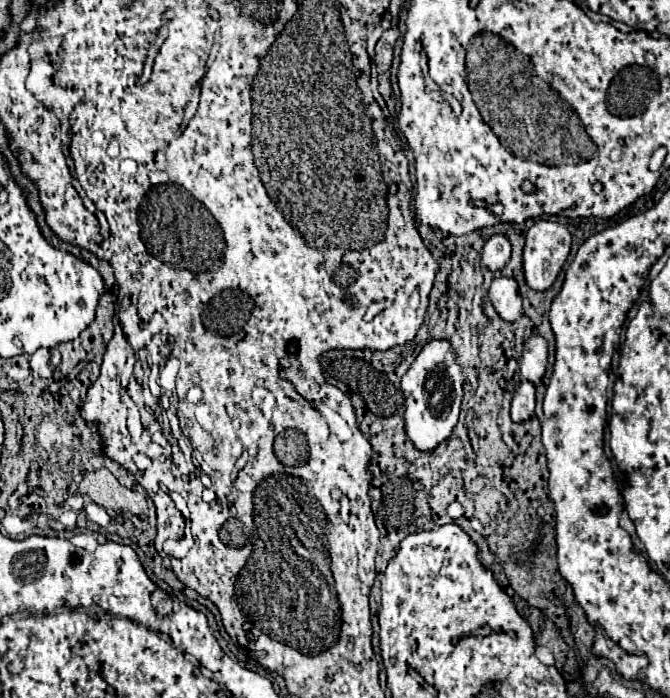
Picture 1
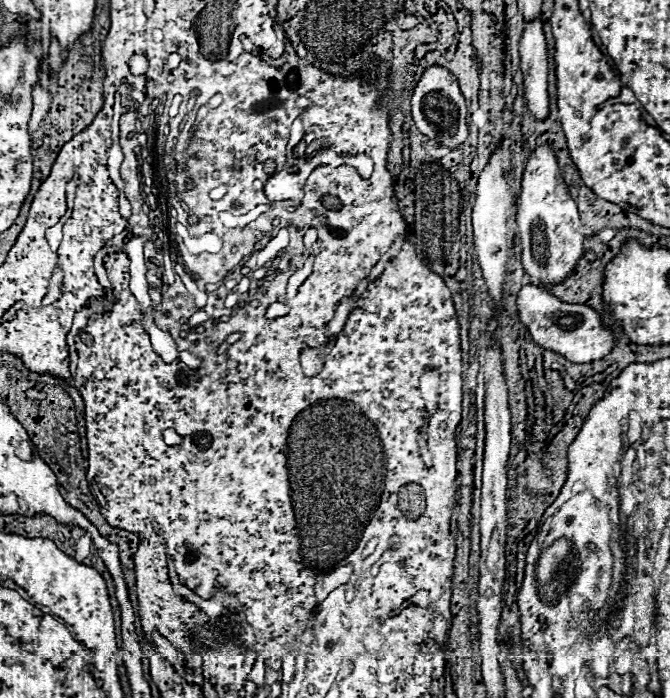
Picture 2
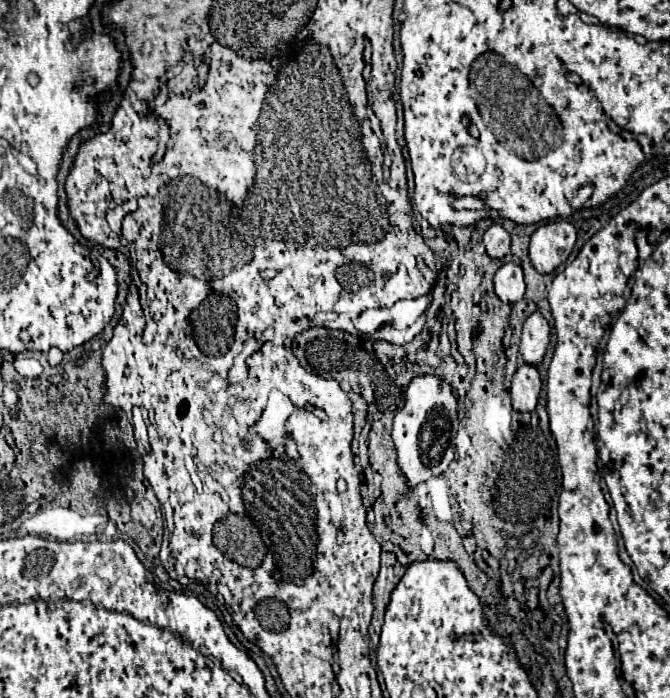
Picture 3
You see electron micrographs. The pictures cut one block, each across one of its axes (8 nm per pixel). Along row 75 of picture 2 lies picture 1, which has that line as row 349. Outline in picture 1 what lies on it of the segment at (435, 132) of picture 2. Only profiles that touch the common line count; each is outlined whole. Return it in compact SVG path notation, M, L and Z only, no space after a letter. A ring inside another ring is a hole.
M446 340L428 342L410 366L410 370L402 376L402 392L406 398L406 436L412 440L416 450L432 452L450 438L460 414L462 382L464 374L456 362L450 342Z

